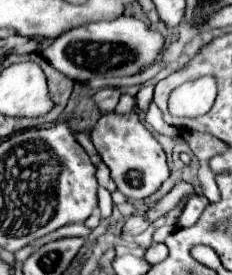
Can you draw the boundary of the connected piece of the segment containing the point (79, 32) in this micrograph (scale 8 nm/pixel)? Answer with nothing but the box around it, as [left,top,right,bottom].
[44,16,164,82]

